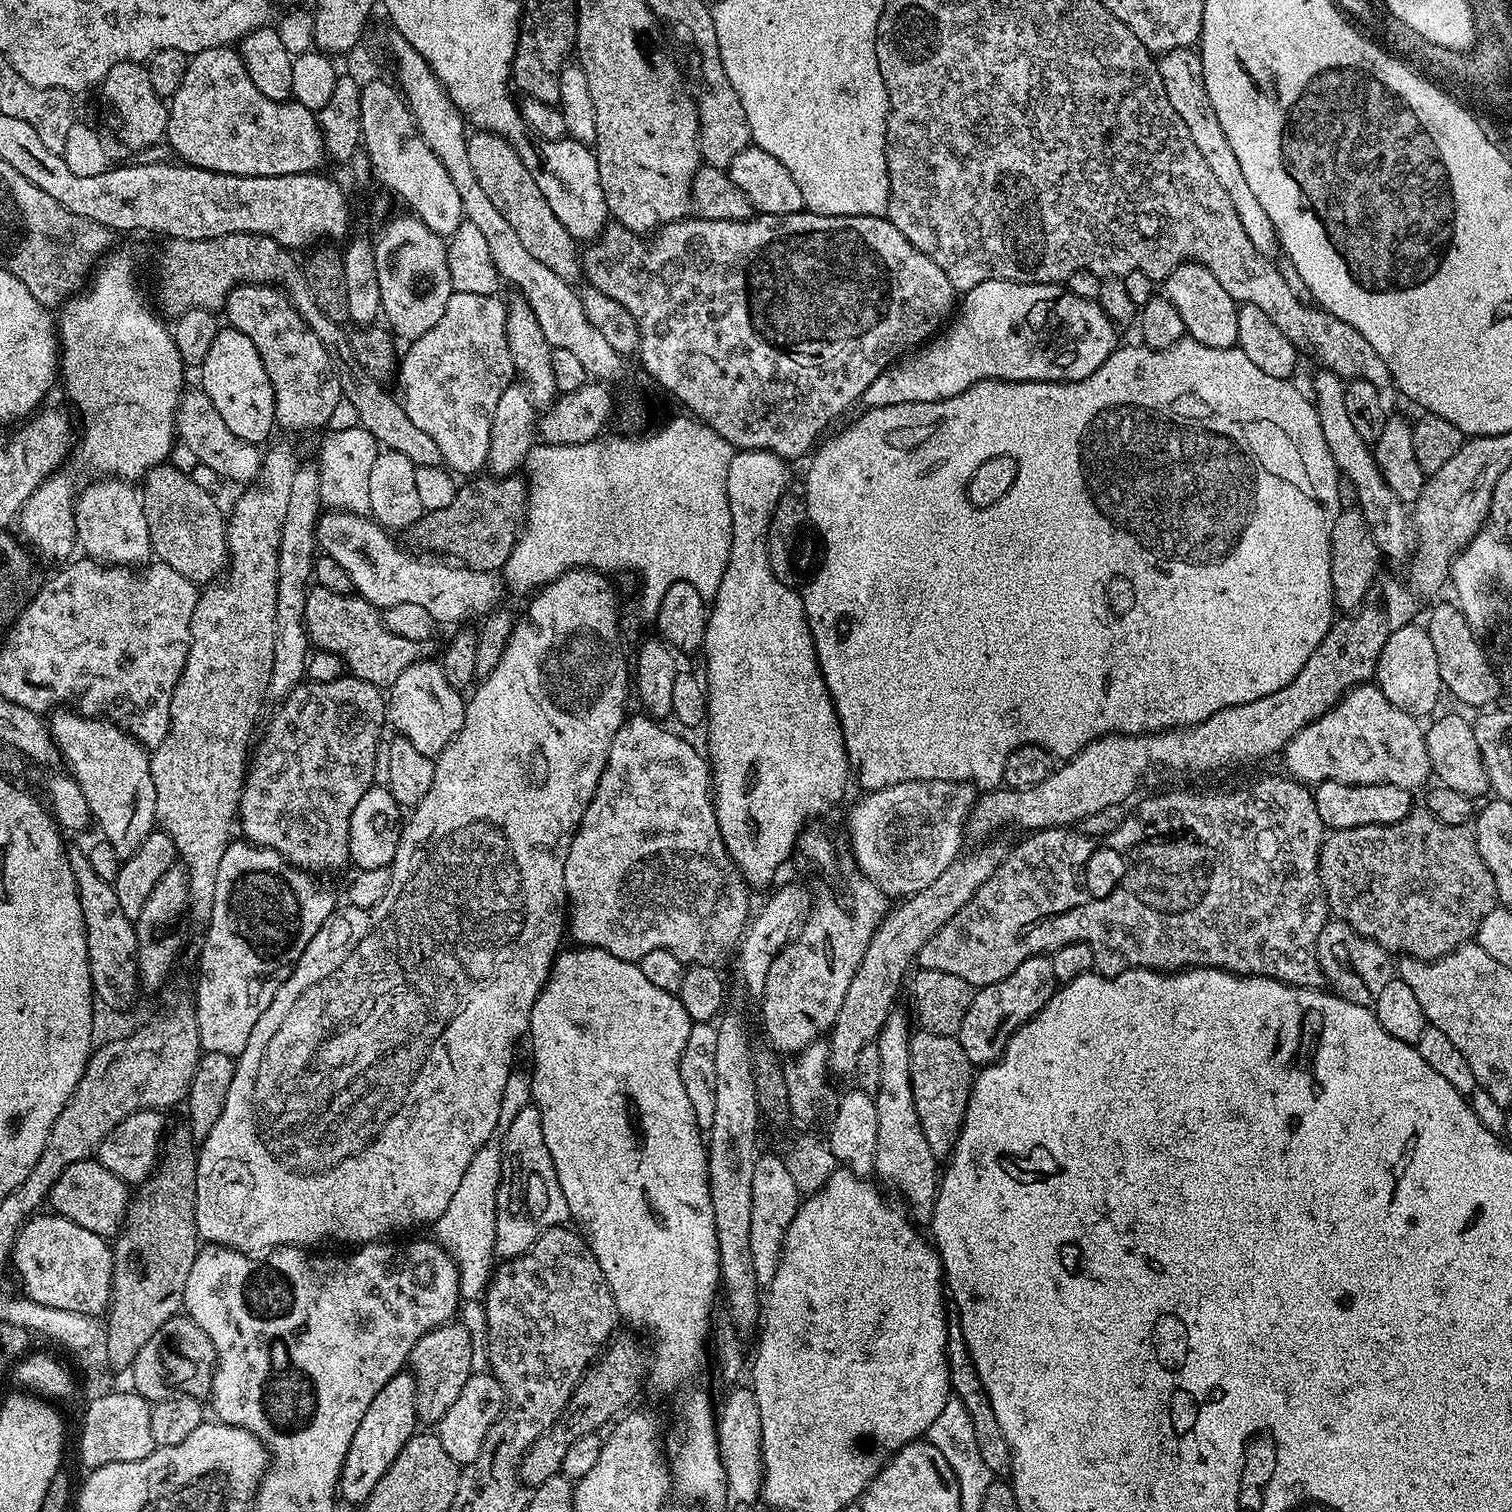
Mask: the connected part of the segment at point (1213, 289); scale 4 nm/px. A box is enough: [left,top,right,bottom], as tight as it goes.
[1162,262,1238,348]

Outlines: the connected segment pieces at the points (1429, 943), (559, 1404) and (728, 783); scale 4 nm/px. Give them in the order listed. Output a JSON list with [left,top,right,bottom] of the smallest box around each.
[[1320,810,1498,960],[482,1226,618,1428],[702,450,850,886]]

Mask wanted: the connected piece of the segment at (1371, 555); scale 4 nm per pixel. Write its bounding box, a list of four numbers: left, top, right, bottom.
[1328,506,1382,610]

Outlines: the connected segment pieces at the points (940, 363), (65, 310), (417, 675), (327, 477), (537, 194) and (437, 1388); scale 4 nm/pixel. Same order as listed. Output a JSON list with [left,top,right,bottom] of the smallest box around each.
[[862,280,1118,408],[58,252,186,482],[386,658,465,758],[320,428,378,513],[468,130,582,282],[410,1323,474,1425]]

